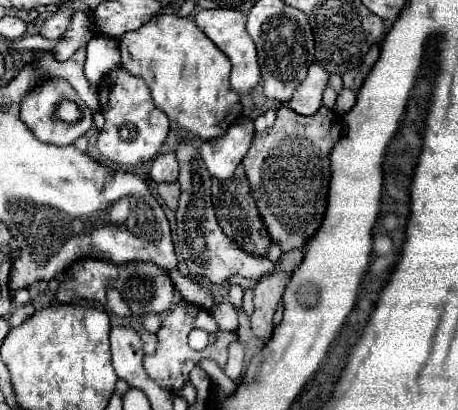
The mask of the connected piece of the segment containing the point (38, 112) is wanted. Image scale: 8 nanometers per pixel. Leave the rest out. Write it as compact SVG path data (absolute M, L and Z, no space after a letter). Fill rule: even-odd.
M47 79L47 81L39 83L37 87L33 87L33 89L23 97L19 117L21 117L21 121L35 133L35 137L37 137L39 141L49 143L49 145L71 145L77 137L85 135L85 133L91 129L93 121L91 121L91 117L85 117L85 115L81 115L77 121L71 121L71 123L59 119L59 117L57 117L57 109L59 109L59 105L61 105L65 99L77 101L75 89L73 89L67 81L63 81L63 79Z

